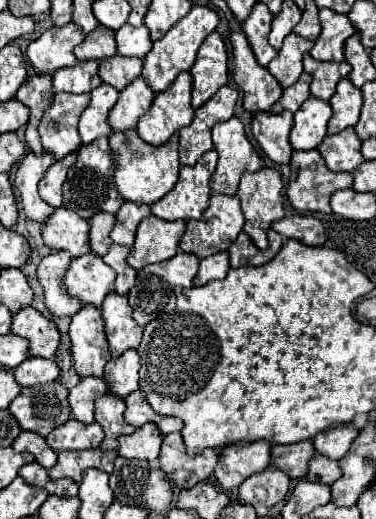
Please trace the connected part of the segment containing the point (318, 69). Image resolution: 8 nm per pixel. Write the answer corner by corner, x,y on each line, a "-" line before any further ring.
311,55
303,57
303,67
305,71
313,77
311,81
311,95
329,101
335,93
335,87
339,83
339,79
349,75
349,63
341,61
341,63
325,63
325,61
317,61

